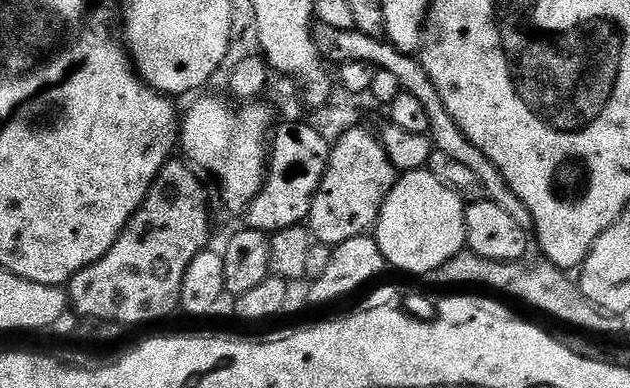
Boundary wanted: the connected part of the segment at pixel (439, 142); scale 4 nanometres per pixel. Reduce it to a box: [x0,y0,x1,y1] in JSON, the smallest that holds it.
[312,21,533,232]

